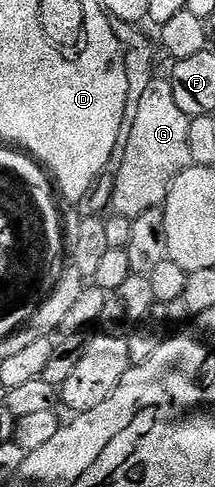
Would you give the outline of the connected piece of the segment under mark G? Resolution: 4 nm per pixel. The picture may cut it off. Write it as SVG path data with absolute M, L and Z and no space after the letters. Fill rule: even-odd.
M156 76L149 87L145 87L137 115L129 118L125 129L125 140L114 166L114 216L133 219L149 209L162 206L177 175L181 175L181 171L191 168L193 164L189 151L190 126L191 118L185 115L185 111L181 111L181 107L177 107L177 98L173 95L170 80L166 76Z

